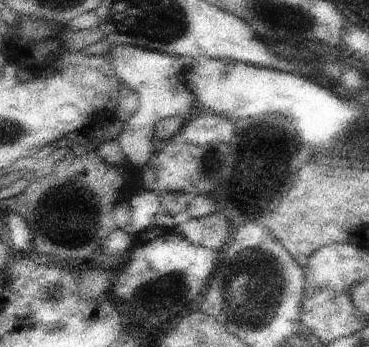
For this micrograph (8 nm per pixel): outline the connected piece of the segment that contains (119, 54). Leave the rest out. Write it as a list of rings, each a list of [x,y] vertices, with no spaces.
[[[112,44],[103,56],[107,57],[113,71],[139,96],[137,111],[120,124],[117,138],[128,161],[141,169],[155,154],[151,139],[157,123],[169,116],[190,119],[191,104],[196,99],[184,82],[187,63],[183,58],[131,44]]]

